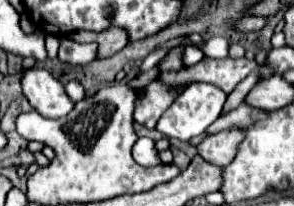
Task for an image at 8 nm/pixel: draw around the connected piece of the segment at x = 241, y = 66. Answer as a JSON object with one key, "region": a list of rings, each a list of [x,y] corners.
{"region":[[[205,56],[201,62],[197,62],[195,66],[189,66],[187,70],[161,74],[159,78],[163,84],[173,88],[201,80],[201,82],[211,82],[225,92],[231,92],[253,68],[255,68],[255,60],[247,60],[247,58],[213,60]]]}

